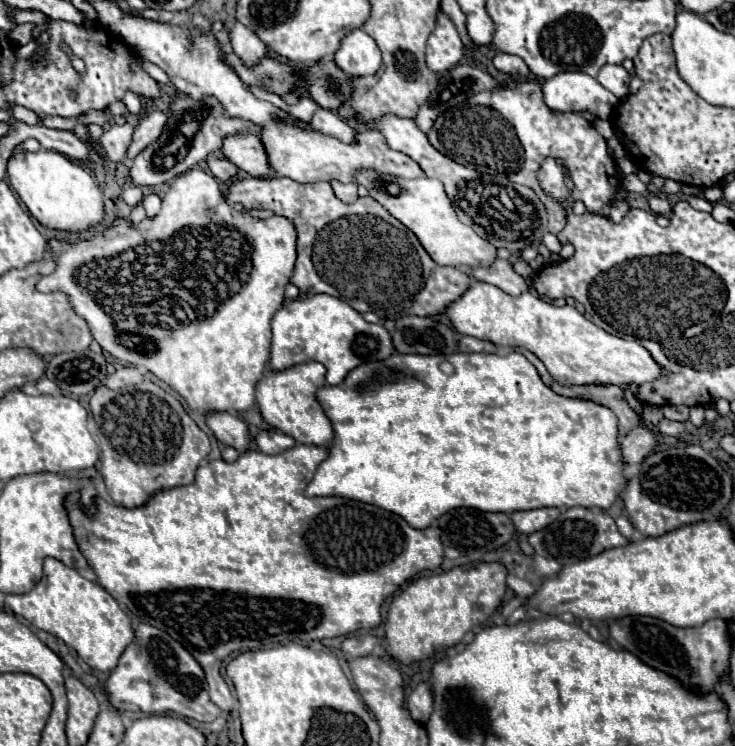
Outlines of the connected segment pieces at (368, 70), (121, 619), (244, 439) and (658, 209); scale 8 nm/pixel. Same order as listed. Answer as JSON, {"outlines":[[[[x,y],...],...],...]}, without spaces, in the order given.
{"outlines":[[[[356,28],[342,38],[334,60],[348,76],[370,76],[378,72],[382,54],[370,36],[362,28]]],[[[56,558],[44,560],[44,576],[30,592],[8,594],[6,606],[14,614],[24,616],[36,628],[64,640],[92,670],[114,670],[122,652],[134,640],[132,622],[114,596],[100,584],[82,578],[74,568],[64,566]]],[[[208,412],[206,414],[206,426],[214,432],[214,436],[220,442],[234,446],[238,452],[244,452],[248,448],[248,442],[250,442],[248,426],[242,420],[238,420],[234,414],[230,414],[230,412]]],[[[652,196],[652,198],[650,198],[650,208],[652,208],[652,212],[654,212],[654,214],[662,214],[662,216],[666,216],[666,218],[670,218],[670,216],[674,214],[672,204],[670,204],[670,200],[668,200],[668,198]]]]}

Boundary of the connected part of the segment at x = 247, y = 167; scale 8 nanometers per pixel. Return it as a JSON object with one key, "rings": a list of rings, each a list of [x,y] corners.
{"rings":[[[258,134],[228,136],[228,140],[224,140],[222,152],[230,162],[234,162],[240,170],[248,172],[250,176],[264,178],[272,172],[266,146],[262,144],[262,138]]]}

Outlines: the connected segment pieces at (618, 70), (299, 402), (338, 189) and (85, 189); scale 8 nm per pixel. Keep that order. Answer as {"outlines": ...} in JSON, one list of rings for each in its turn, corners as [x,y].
{"outlines":[[[[606,64],[600,74],[598,74],[598,82],[610,90],[616,98],[626,98],[628,92],[628,84],[630,84],[630,74],[624,70],[624,66],[618,64]]],[[[304,362],[292,366],[284,372],[266,372],[266,376],[256,384],[256,402],[264,420],[292,436],[298,444],[318,444],[328,446],[334,440],[334,428],[324,408],[320,406],[316,392],[326,382],[326,368],[320,362]]],[[[332,180],[330,184],[332,184],[332,188],[334,188],[334,192],[336,192],[336,196],[340,200],[344,200],[344,202],[356,202],[358,200],[358,188],[356,188],[356,184],[340,184],[336,180]]],[[[16,150],[8,158],[6,176],[12,188],[18,192],[30,214],[44,226],[54,230],[80,232],[98,224],[104,216],[104,198],[94,178],[74,160],[56,150],[20,152]]]]}

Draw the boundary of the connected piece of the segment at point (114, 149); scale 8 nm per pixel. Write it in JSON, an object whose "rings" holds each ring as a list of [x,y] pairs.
{"rings":[[[112,124],[112,128],[108,132],[104,132],[102,146],[112,162],[120,162],[124,158],[124,152],[126,152],[128,144],[132,142],[132,132],[134,132],[132,124],[122,124],[122,126]]]}

